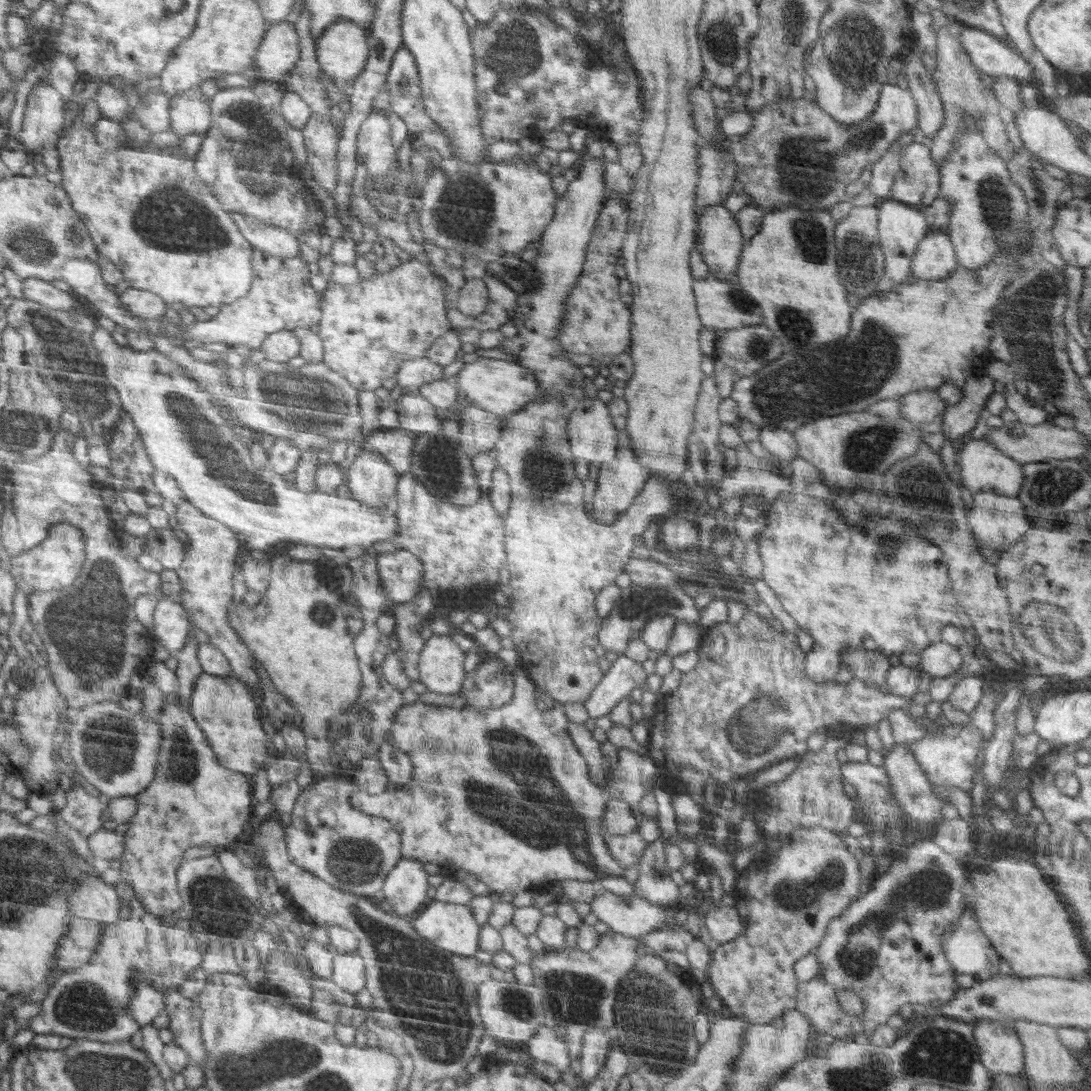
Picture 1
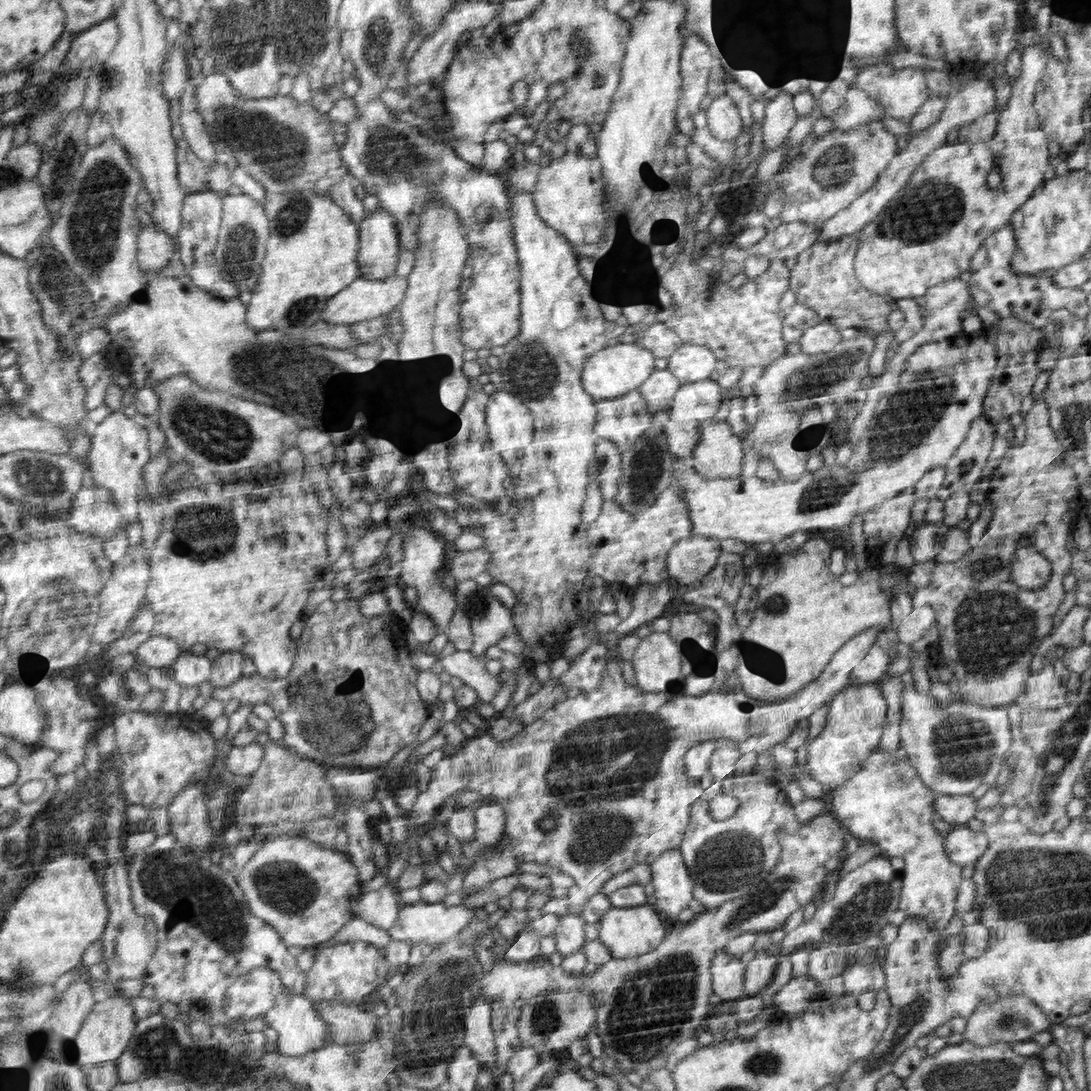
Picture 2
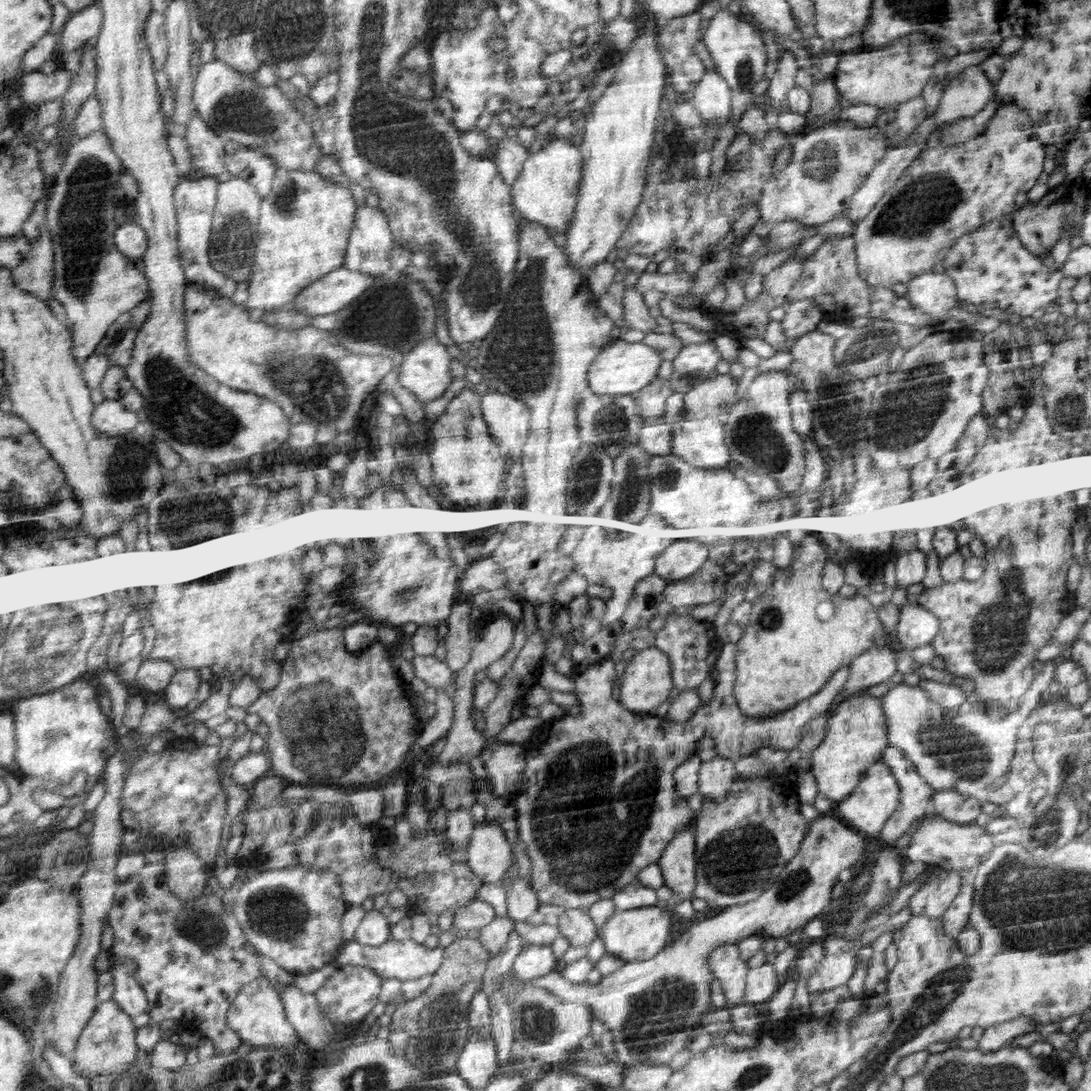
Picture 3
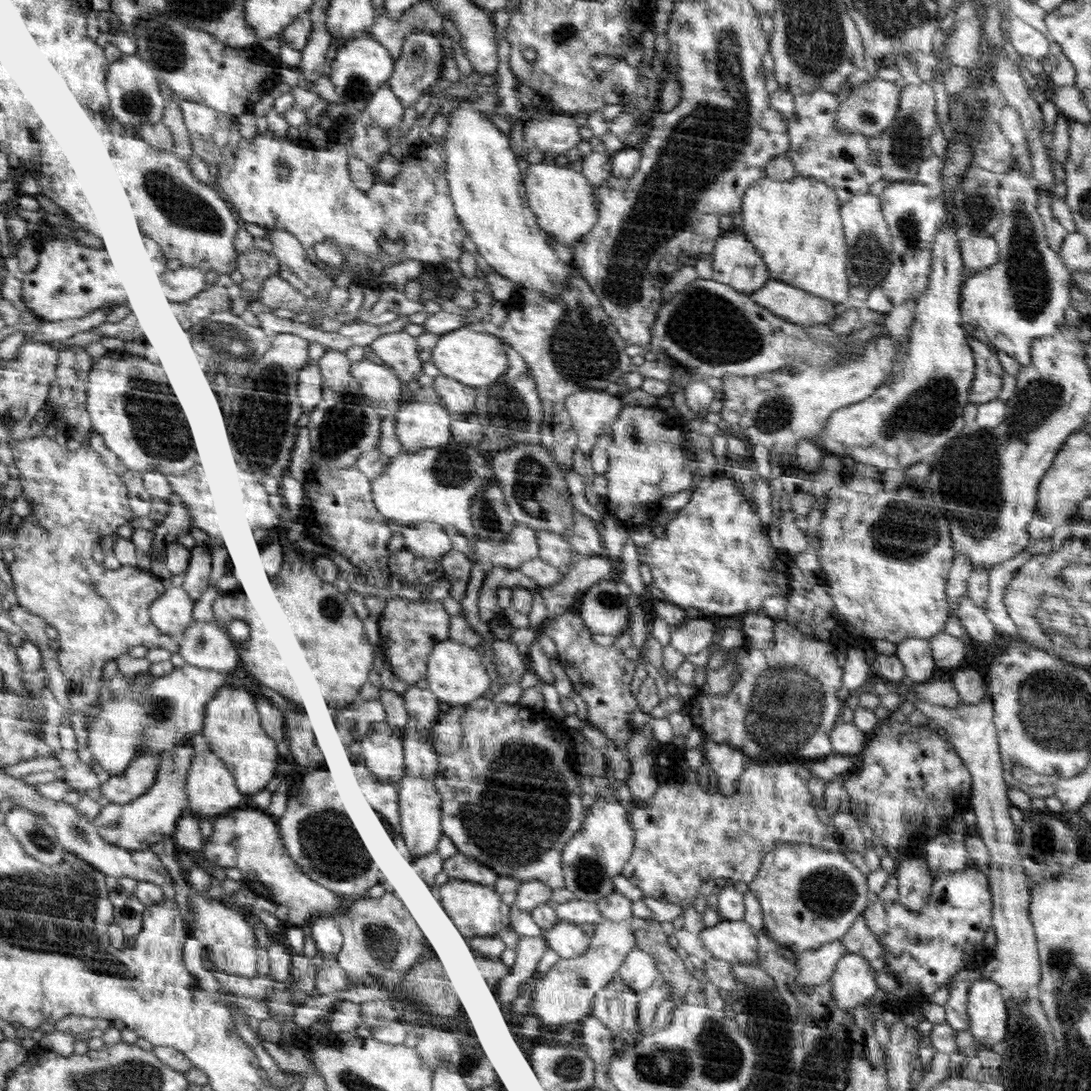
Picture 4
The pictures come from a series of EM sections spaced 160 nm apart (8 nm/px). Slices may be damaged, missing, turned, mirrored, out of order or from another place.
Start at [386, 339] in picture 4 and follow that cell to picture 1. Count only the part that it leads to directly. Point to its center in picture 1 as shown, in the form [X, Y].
[413, 374]

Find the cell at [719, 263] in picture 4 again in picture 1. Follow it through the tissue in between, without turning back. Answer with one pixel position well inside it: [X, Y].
[719, 241]

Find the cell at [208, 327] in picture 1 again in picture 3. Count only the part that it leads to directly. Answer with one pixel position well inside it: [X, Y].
[829, 276]

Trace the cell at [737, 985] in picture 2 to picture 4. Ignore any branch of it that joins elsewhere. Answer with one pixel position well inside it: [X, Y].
[381, 937]

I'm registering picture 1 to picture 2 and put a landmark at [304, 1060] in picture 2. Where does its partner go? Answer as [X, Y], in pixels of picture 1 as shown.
[794, 1067]

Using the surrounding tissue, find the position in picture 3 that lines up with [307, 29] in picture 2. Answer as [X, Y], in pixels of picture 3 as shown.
[297, 14]

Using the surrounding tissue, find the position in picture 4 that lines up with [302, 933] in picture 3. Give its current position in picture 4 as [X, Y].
[801, 911]

